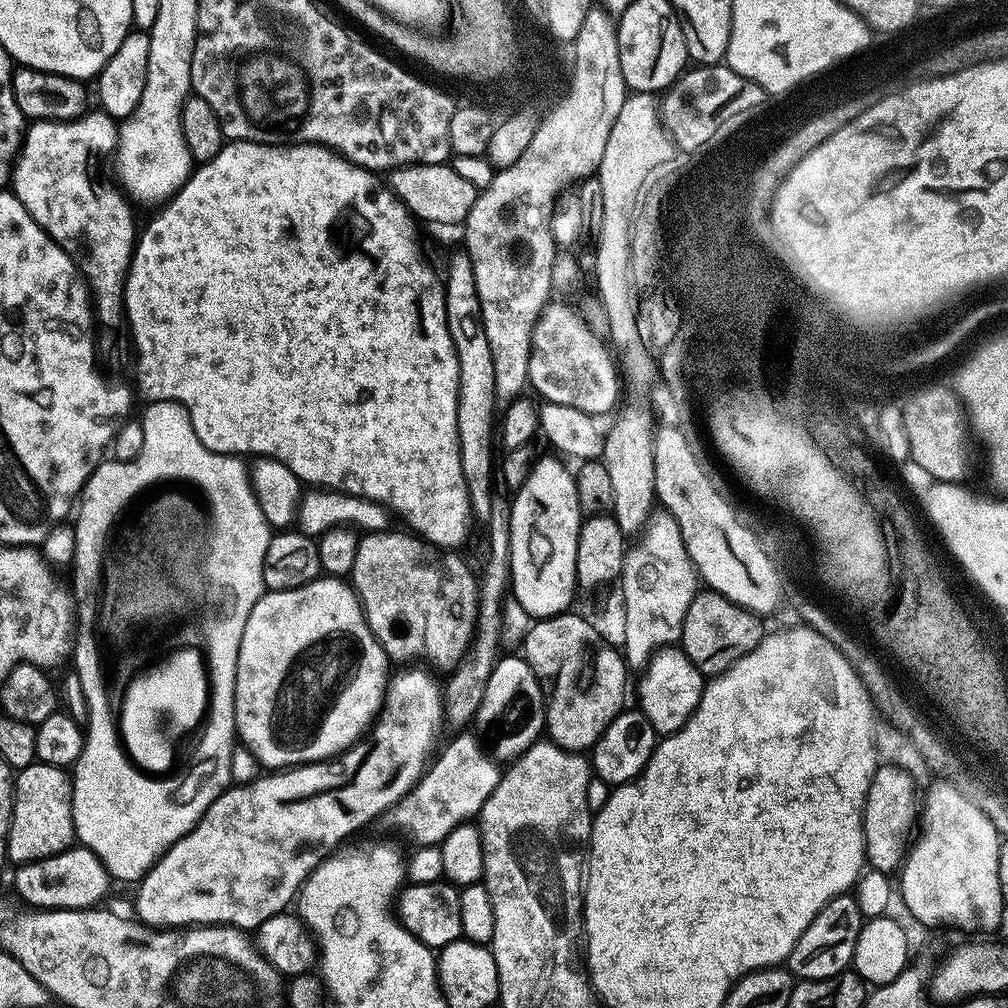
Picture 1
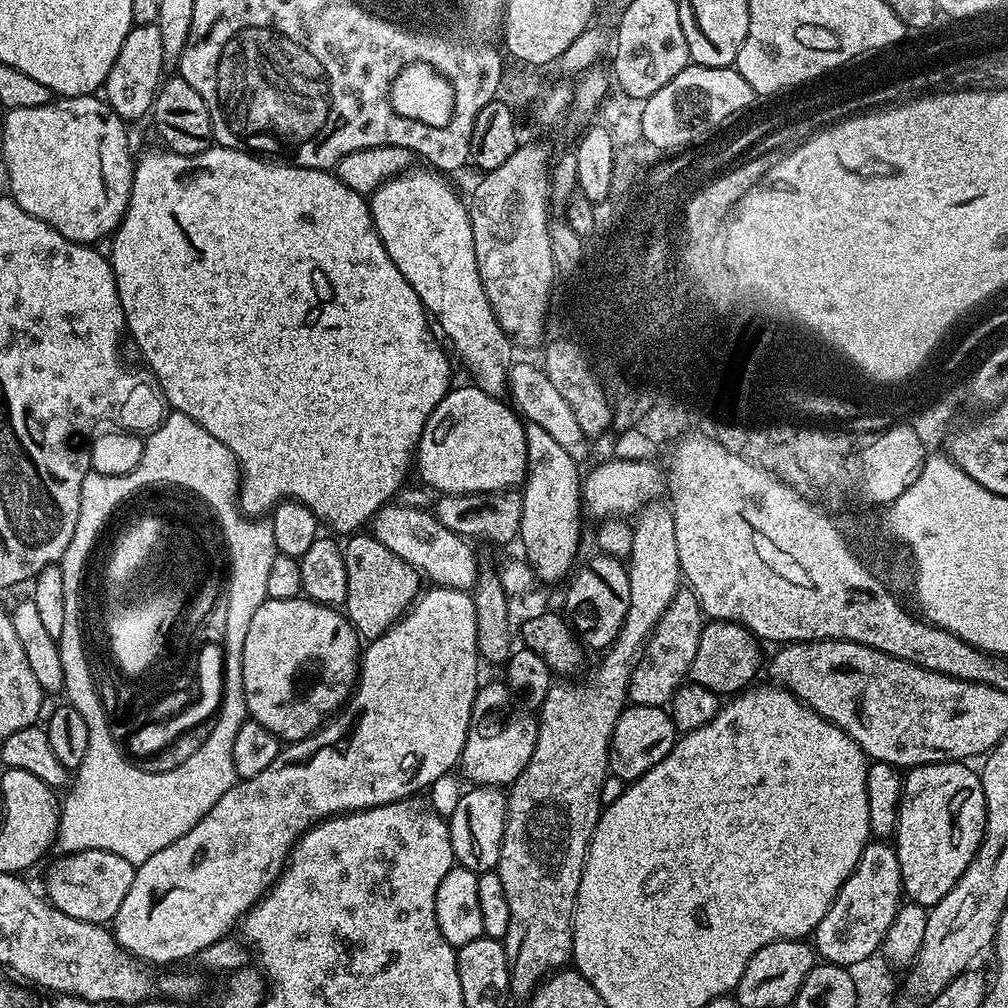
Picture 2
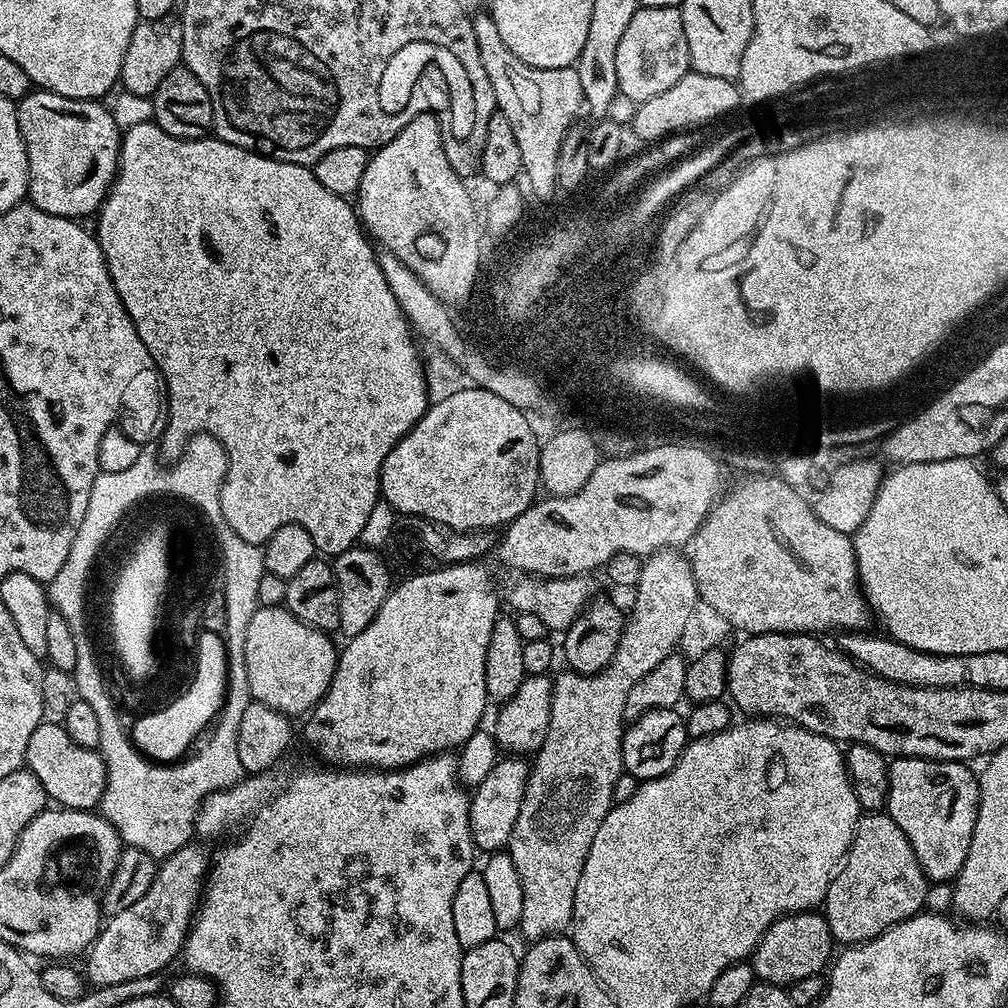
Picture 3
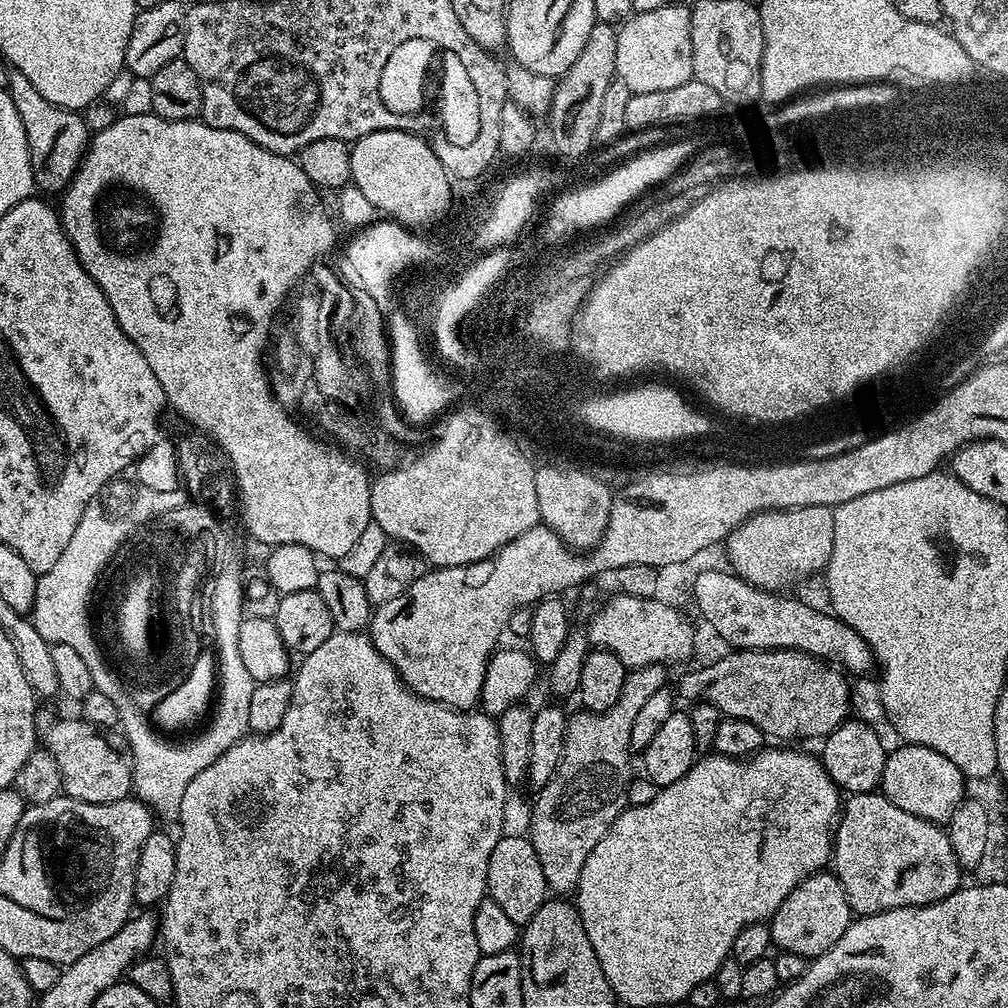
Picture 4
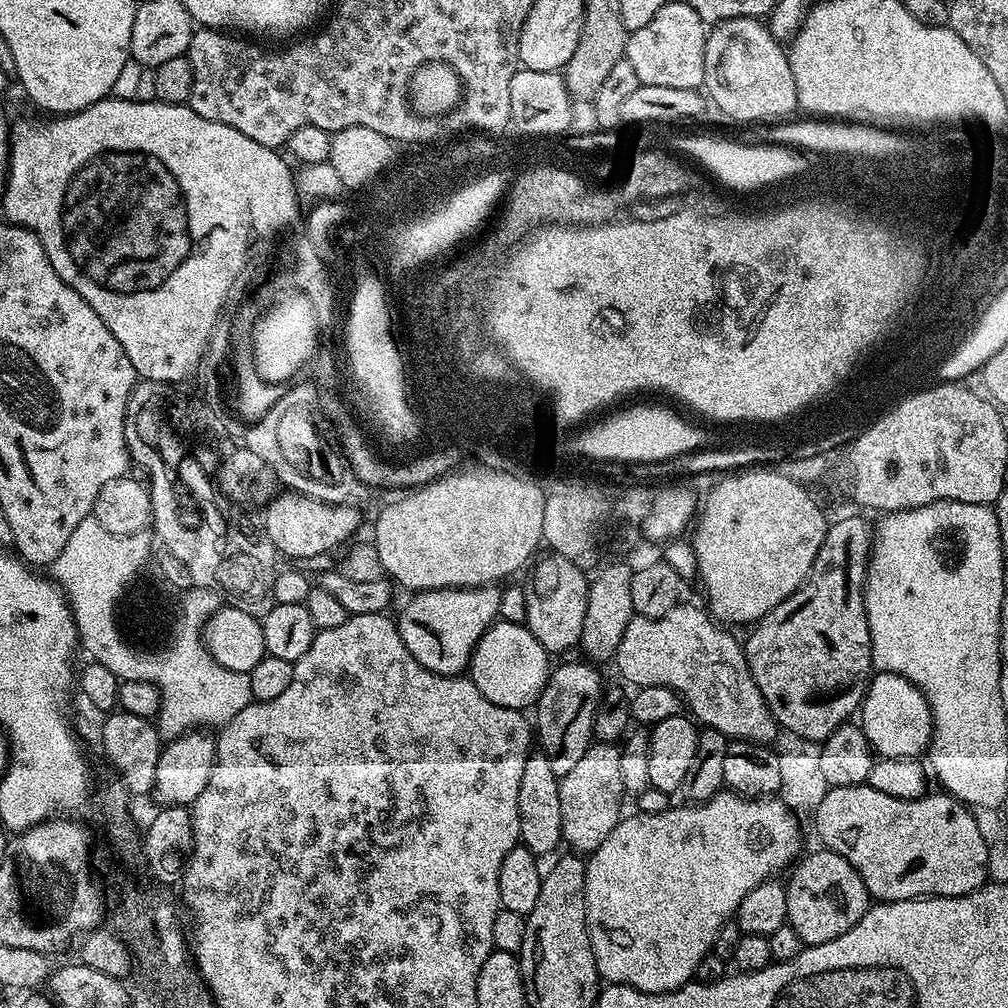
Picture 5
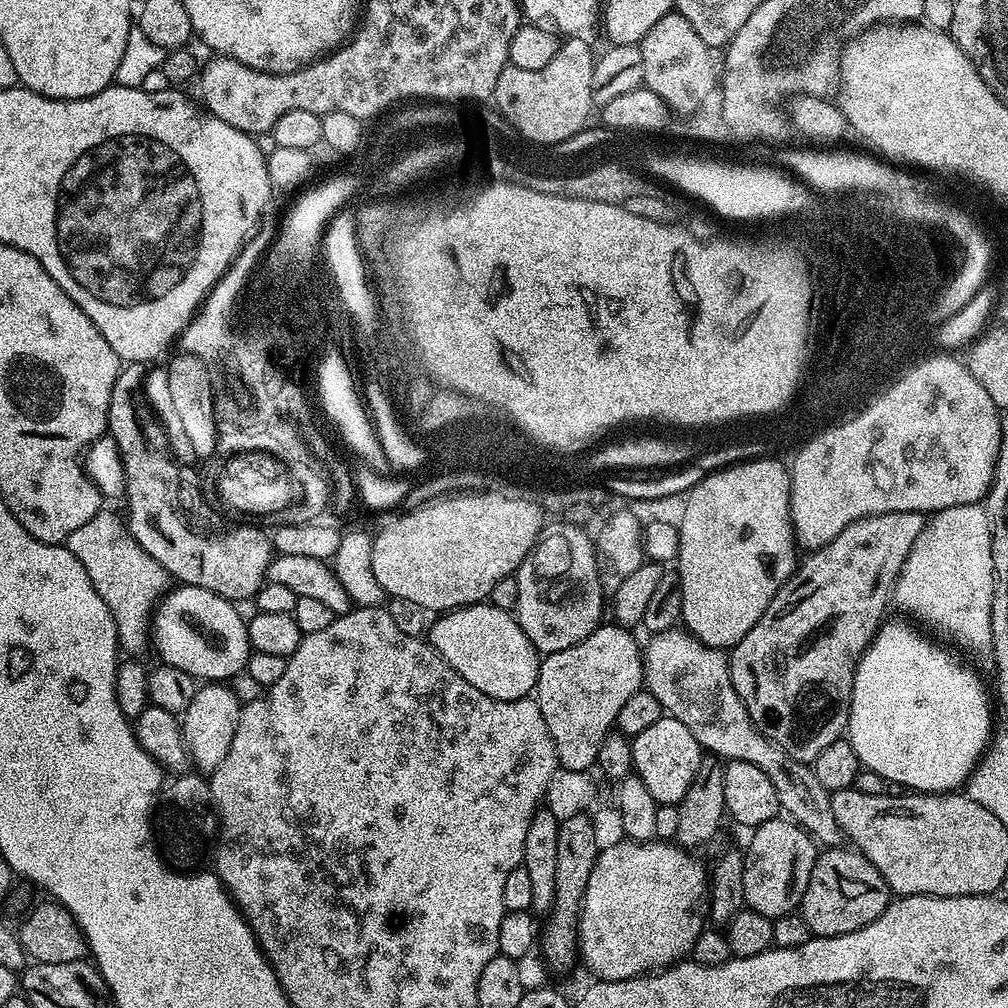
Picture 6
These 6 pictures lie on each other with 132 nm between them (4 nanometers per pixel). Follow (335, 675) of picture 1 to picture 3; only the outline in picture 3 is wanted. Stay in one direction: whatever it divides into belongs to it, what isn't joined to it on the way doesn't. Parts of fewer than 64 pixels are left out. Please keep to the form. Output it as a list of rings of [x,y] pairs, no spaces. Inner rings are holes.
[[[283,606],[257,607],[244,639],[244,661],[251,699],[289,718],[311,713],[327,694],[336,673],[338,648],[332,645],[332,639],[329,633],[311,628]]]

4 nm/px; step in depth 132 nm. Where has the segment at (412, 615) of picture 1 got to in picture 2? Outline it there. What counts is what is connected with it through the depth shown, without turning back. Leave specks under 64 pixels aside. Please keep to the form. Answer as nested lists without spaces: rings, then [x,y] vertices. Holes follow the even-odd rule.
[[[352,534],[343,545],[346,562],[346,598],[343,611],[352,623],[357,636],[365,641],[377,640],[392,627],[409,608],[418,595],[414,566],[402,562],[398,554],[386,550],[371,534]]]

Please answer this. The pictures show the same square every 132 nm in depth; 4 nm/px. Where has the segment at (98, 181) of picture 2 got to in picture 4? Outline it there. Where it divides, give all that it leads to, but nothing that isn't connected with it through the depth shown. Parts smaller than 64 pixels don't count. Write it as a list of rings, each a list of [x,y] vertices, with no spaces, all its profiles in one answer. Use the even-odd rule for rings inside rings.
[[[12,70],[8,73],[6,91],[12,96],[18,115],[25,124],[26,138],[29,142],[29,154],[35,172],[35,183],[48,192],[63,193],[68,183],[76,175],[80,161],[90,143],[88,124],[79,111],[63,108],[46,98],[26,78],[26,74]]]

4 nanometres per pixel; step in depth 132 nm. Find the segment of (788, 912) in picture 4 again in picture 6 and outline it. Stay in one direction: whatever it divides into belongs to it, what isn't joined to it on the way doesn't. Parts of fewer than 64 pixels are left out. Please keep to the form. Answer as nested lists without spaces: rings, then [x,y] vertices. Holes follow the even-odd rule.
[[[839,846],[829,847],[817,855],[798,912],[806,926],[810,926],[813,937],[841,936],[862,930],[862,926],[874,922],[874,918],[881,916],[889,903],[888,883],[882,874],[878,874],[878,870],[861,852]]]

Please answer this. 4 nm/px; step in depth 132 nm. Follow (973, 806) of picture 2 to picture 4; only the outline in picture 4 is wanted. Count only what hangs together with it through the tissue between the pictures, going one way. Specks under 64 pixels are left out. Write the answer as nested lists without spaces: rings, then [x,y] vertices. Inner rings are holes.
[[[901,743],[900,748],[892,748],[886,758],[886,766],[882,770],[879,791],[894,806],[914,814],[918,818],[926,818],[941,826],[947,825],[960,803],[965,800],[966,778],[946,754],[938,754],[938,750]]]

